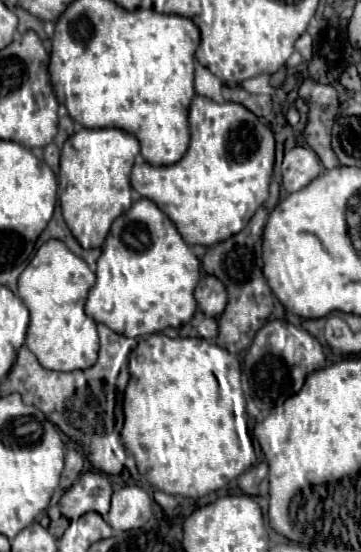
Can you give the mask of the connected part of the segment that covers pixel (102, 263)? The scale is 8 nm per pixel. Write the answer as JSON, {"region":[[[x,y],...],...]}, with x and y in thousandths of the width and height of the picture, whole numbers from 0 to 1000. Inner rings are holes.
{"region":[[[385,361],[307,408],[285,458],[269,469],[269,509],[247,527],[235,567],[263,585],[285,585],[346,611],[385,611],[440,603],[463,592],[501,592],[529,582],[546,560],[535,527],[551,513],[551,498],[551,473],[524,444],[496,429],[474,397],[418,361]]]}

